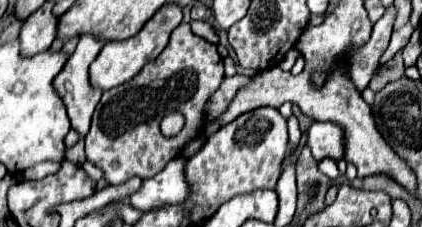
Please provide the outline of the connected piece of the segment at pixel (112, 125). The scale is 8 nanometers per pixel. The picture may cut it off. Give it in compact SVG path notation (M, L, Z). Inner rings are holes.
M181 23L171 33L169 45L163 49L163 53L155 61L149 61L131 81L103 93L93 113L91 131L85 137L87 161L101 167L105 173L105 181L111 185L121 185L129 181L131 177L149 179L157 175L171 159L175 159L181 153L185 143L189 143L201 131L203 121L205 121L203 117L205 103L219 89L221 81L223 81L223 59L217 53L217 45L207 43L205 39L193 35L189 23ZM171 111L179 111L185 115L185 127L175 137L165 137L159 129L159 121Z

